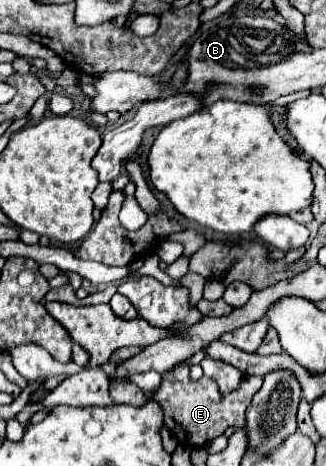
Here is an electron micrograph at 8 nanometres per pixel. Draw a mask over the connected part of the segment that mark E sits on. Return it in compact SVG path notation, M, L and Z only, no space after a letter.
M187 365L177 367L175 375L165 375L161 387L155 393L155 399L161 403L161 407L165 411L165 427L169 427L171 431L183 429L187 433L189 445L193 445L193 447L207 445L211 439L223 435L223 431L229 425L235 429L243 427L245 407L249 405L249 401L253 399L253 393L257 393L263 383L261 377L245 377L239 389L235 389L227 395L221 395L211 379L201 377L197 381L189 381L187 377L189 377Z

